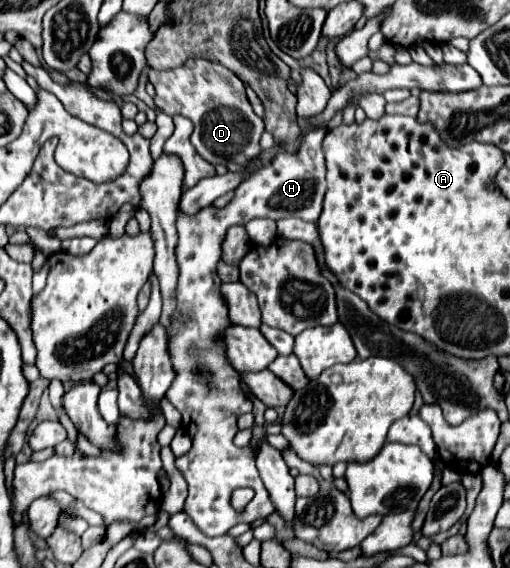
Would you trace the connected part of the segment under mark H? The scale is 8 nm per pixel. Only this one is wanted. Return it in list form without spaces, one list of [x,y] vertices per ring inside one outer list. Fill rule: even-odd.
[[[324,129],[306,133],[298,155],[278,151],[268,165],[250,173],[236,187],[234,197],[226,207],[214,209],[210,205],[194,217],[178,213],[178,307],[172,317],[172,325],[166,329],[170,357],[178,375],[168,389],[166,399],[182,413],[182,427],[192,435],[192,449],[186,455],[176,457],[176,467],[182,471],[188,483],[184,513],[188,513],[200,531],[210,537],[226,535],[230,527],[242,521],[252,523],[256,519],[266,519],[276,511],[254,465],[256,451],[250,447],[240,449],[232,445],[232,439],[238,431],[236,419],[244,411],[252,411],[252,403],[244,397],[240,377],[228,365],[222,341],[218,339],[218,333],[230,325],[228,309],[220,297],[220,279],[216,275],[216,263],[222,255],[222,239],[228,227],[238,223],[246,225],[254,217],[268,217],[274,221],[284,217],[298,217],[314,223],[318,221],[326,193],[326,165],[322,153],[324,135]],[[196,365],[206,365],[206,369],[212,369],[210,385],[196,381]],[[238,487],[250,487],[256,493],[244,513],[238,513],[230,503],[232,491]]]

